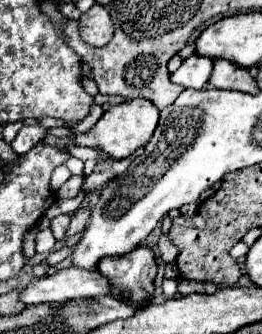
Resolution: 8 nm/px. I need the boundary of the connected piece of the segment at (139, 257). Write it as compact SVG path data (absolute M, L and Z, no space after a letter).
M138 246L126 256L106 256L98 262L98 270L114 286L114 296L144 304L154 292L156 256L148 246Z

